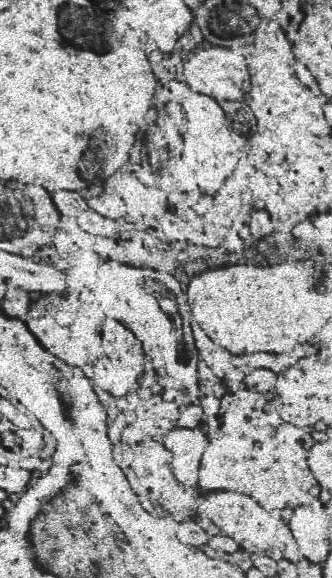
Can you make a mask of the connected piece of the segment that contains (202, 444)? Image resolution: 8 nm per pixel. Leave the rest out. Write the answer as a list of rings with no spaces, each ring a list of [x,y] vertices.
[[[175,427],[165,437],[165,445],[175,453],[177,479],[187,485],[197,485],[201,457],[209,447],[207,429],[203,429],[203,427],[197,427],[197,429]]]

